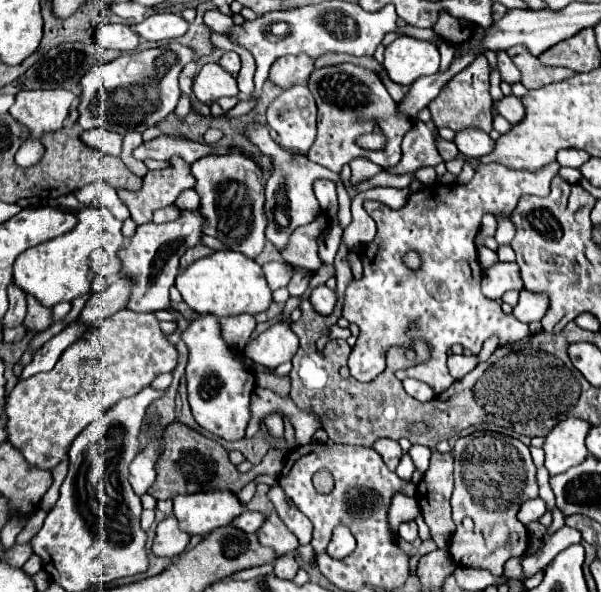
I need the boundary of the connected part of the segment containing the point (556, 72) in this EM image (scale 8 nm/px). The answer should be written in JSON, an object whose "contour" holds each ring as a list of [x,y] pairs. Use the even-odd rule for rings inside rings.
{"contour":[[[522,47],[522,77],[524,77],[524,87],[526,89],[536,89],[536,87],[550,85],[554,81],[564,81],[572,75],[574,75],[574,71],[570,71],[570,69],[542,65],[534,55],[530,55]]]}

